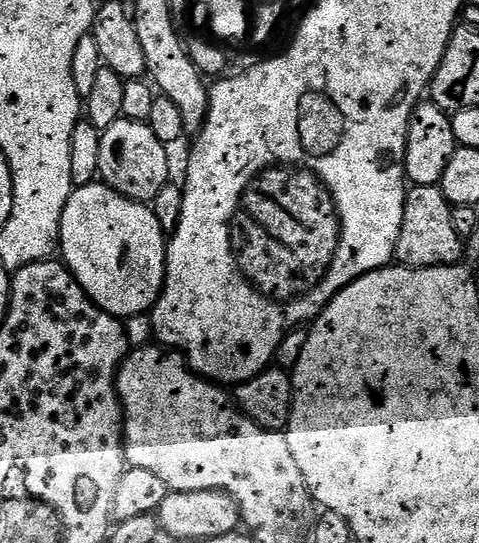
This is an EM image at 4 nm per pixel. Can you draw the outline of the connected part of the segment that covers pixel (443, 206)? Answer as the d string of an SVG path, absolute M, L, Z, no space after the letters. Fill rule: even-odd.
M440 185L408 187L403 208L403 224L397 241L396 261L414 270L432 266L455 266L463 258L463 240L451 224L453 207L441 192Z

